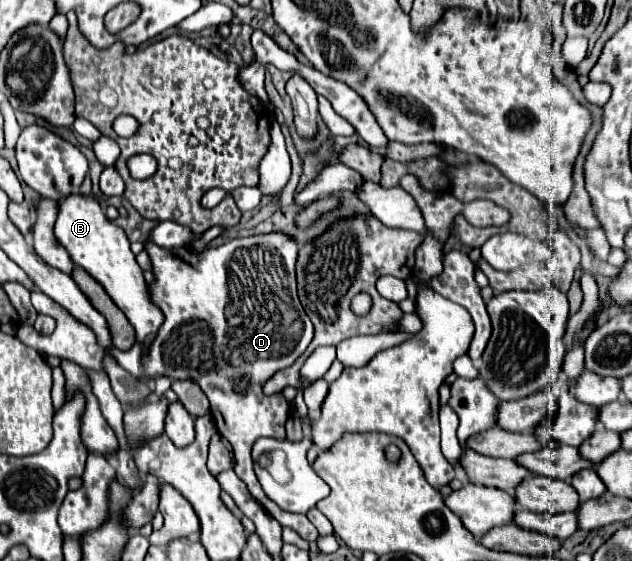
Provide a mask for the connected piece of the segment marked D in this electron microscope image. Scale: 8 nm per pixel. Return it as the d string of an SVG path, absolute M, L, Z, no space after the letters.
M268 233L232 239L214 249L206 247L202 253L188 249L182 253L182 249L178 249L178 257L174 249L164 249L152 241L148 241L144 249L150 255L156 275L156 283L150 291L166 317L148 355L142 355L142 347L138 345L130 351L120 351L113 346L103 349L90 327L80 321L74 323L64 307L42 291L32 293L32 305L38 313L56 319L54 335L38 335L32 327L20 327L16 335L26 345L46 351L46 355L74 361L84 369L104 371L104 357L109 354L122 369L138 379L148 381L158 375L194 379L208 395L216 429L234 449L234 471L246 483L254 499L280 525L294 529L306 541L316 541L318 531L306 515L290 515L276 507L276 503L270 503L262 487L258 487L250 457L252 445L260 435L286 439L284 423L290 415L290 403L276 393L266 397L262 387L276 371L294 363L314 337L312 321L304 313L296 293L296 243L282 233Z

